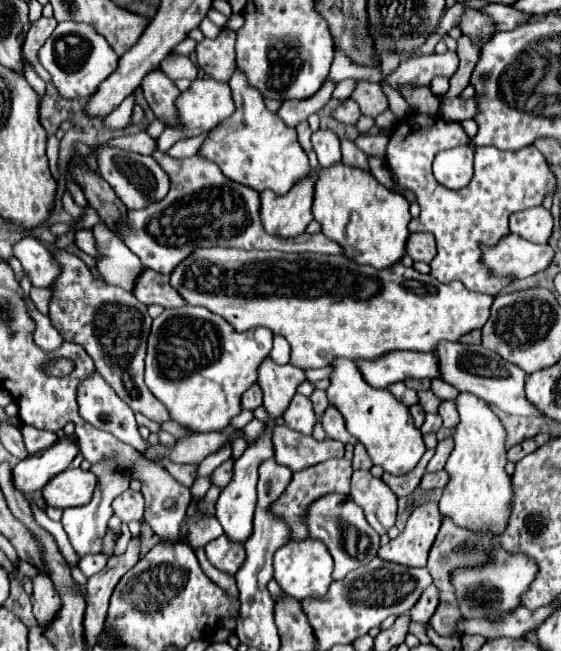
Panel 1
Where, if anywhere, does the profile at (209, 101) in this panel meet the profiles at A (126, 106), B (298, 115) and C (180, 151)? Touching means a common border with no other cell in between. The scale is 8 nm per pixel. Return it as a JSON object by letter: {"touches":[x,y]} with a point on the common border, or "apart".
{"A":"apart","B":"apart","C":{"touches":[187,138]}}

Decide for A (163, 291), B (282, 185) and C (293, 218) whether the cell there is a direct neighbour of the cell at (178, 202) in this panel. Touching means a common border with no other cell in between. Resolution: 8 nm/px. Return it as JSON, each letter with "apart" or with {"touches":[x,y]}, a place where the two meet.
{"A":{"touches":[156,271]},"B":{"touches":[226,176]},"C":{"touches":[267,230]}}

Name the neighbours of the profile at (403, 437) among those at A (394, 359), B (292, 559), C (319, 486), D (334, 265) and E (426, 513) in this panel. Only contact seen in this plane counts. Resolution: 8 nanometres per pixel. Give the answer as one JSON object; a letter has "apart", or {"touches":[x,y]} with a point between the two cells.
{"A":{"touches":[365,380]},"B":"apart","C":"apart","D":{"touches":[342,357]},"E":"apart"}

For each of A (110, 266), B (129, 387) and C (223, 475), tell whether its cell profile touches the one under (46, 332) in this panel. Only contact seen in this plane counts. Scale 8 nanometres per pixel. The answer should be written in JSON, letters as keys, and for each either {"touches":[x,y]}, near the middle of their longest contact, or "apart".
{"A":"apart","B":{"touches":[55,328]},"C":"apart"}

